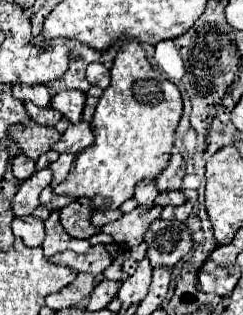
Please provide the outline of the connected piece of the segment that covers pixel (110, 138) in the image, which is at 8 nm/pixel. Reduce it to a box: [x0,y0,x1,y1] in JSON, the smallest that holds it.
[53,41,183,211]

